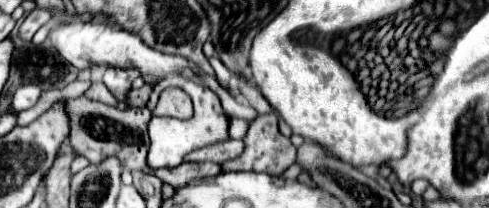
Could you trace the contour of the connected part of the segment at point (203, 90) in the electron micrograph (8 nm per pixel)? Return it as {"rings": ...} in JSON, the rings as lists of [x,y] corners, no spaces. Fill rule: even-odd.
{"rings":[[[168,77],[168,81],[160,81],[154,85],[154,91],[148,100],[148,109],[153,111],[158,101],[158,93],[166,87],[178,87],[182,91],[186,91],[194,103],[194,115],[186,121],[182,119],[174,119],[174,117],[157,117],[153,116],[150,121],[150,151],[148,151],[148,165],[152,169],[162,169],[162,167],[176,167],[184,161],[184,157],[204,145],[210,143],[218,143],[218,141],[226,141],[228,139],[228,121],[224,117],[222,105],[218,95],[200,83],[182,79],[182,77]]]}

